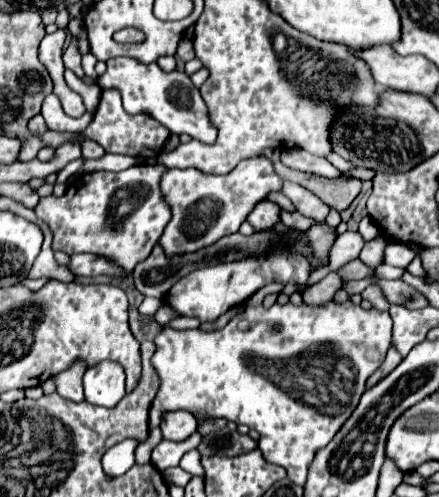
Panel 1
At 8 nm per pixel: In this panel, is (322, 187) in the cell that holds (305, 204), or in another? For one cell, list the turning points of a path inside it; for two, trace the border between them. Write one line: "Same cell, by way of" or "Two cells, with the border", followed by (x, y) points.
Two cells, with the border (283, 181), (300, 184), (300, 186), (307, 188), (331, 209)

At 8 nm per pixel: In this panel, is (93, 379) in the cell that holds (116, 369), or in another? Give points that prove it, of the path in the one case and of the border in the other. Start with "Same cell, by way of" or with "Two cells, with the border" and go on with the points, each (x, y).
Same cell, by way of (94, 380)

